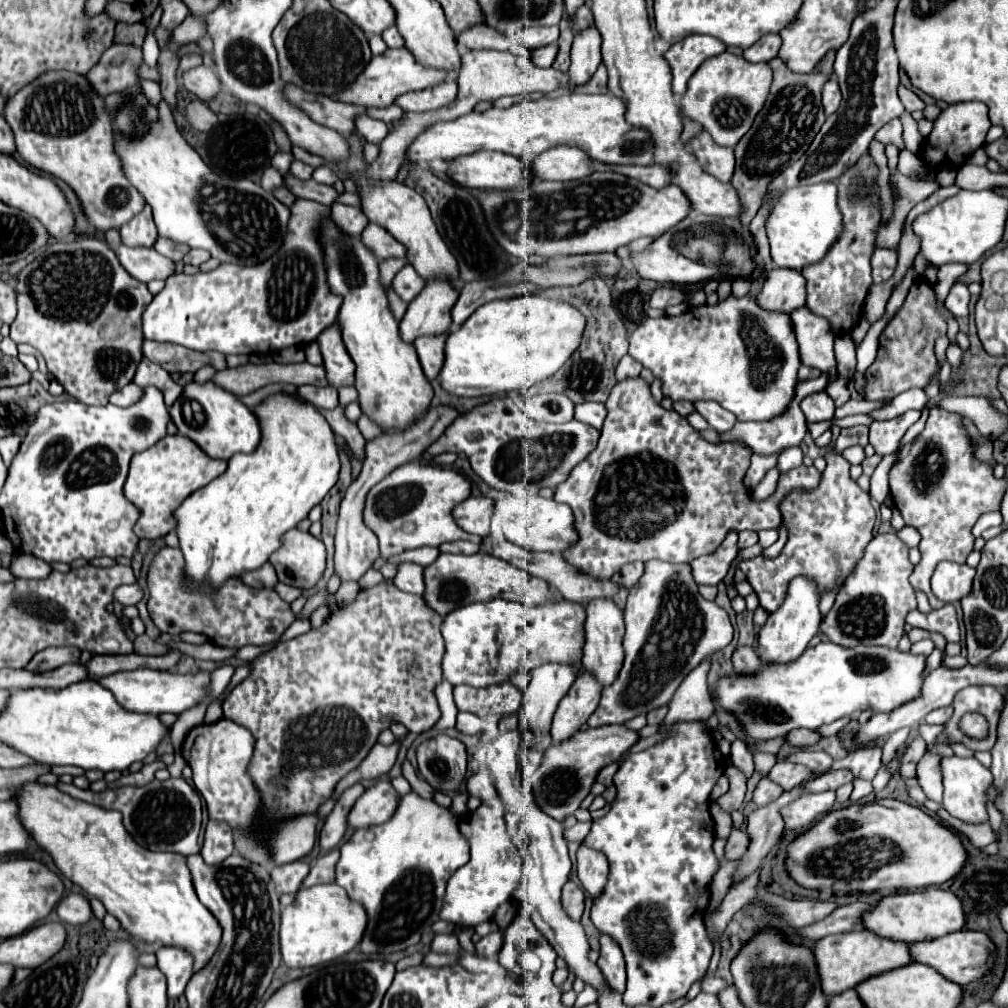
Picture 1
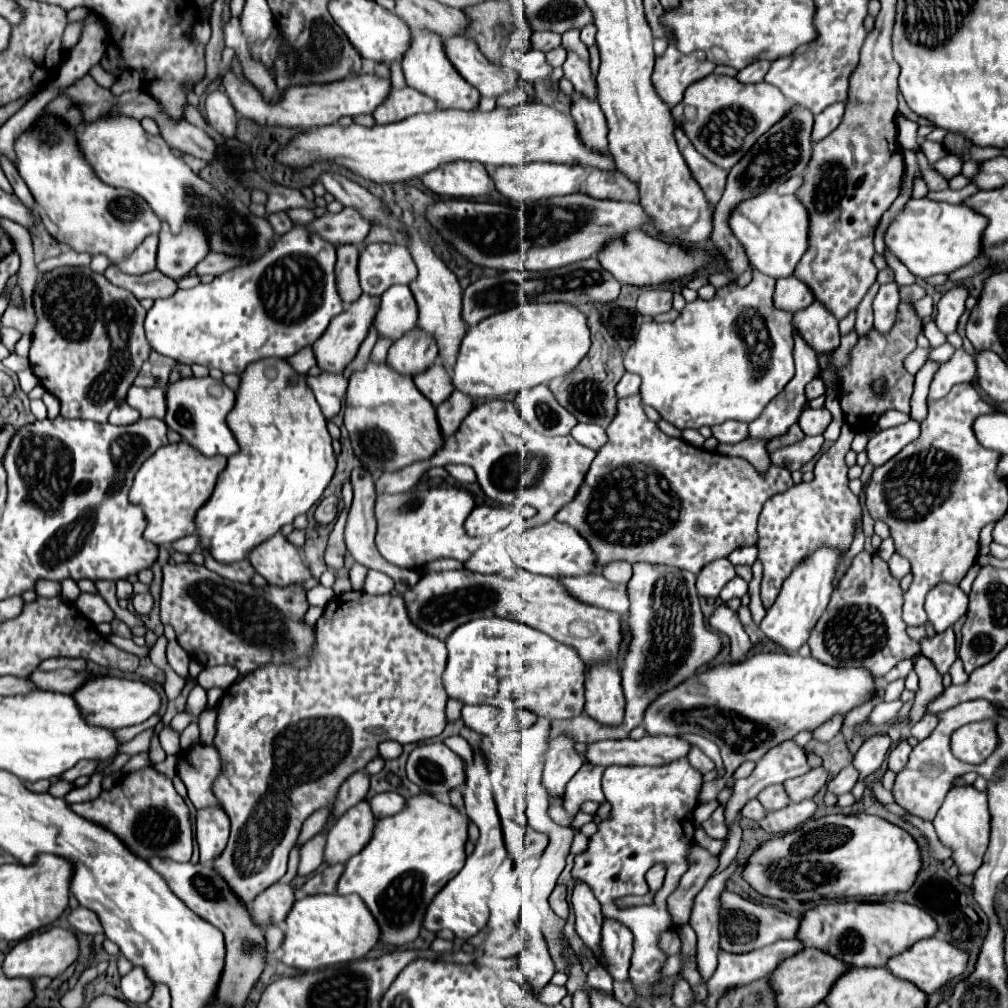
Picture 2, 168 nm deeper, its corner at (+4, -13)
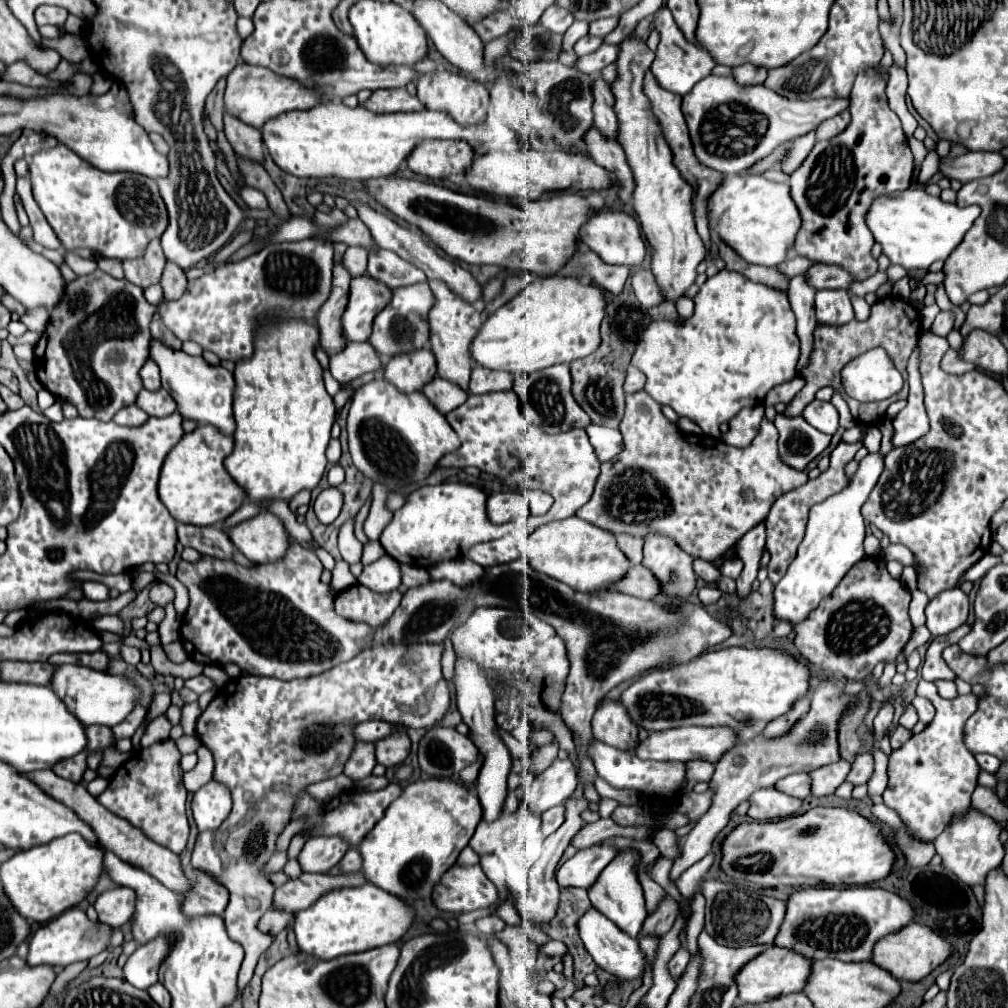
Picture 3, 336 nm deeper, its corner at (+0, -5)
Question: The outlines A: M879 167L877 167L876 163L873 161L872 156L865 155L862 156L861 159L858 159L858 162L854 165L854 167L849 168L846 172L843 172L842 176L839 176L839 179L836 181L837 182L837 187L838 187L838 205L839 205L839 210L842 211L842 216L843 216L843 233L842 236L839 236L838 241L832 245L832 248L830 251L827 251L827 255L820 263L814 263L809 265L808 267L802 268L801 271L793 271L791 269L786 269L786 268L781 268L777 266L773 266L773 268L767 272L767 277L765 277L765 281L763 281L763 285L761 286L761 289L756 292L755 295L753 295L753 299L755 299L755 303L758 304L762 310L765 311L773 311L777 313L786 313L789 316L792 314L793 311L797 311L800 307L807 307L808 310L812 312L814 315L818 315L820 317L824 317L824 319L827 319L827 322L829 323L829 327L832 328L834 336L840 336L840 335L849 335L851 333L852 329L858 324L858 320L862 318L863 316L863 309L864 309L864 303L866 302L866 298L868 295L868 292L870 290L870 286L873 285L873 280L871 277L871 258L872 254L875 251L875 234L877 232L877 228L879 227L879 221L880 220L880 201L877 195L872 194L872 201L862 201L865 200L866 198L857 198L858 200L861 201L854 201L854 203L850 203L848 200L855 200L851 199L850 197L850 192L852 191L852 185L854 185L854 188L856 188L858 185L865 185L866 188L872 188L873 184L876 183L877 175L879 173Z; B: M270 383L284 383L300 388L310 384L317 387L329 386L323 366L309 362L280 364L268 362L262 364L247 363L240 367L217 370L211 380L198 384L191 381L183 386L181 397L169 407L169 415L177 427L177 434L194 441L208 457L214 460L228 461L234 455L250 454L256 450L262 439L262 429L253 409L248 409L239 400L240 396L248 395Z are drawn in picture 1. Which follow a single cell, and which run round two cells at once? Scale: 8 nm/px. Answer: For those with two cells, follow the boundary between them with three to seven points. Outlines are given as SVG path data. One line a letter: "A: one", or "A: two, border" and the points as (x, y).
A: two, border (801, 271), (806, 287), (805, 305)
B: two, border (211, 379), (218, 386), (225, 388), (238, 398)

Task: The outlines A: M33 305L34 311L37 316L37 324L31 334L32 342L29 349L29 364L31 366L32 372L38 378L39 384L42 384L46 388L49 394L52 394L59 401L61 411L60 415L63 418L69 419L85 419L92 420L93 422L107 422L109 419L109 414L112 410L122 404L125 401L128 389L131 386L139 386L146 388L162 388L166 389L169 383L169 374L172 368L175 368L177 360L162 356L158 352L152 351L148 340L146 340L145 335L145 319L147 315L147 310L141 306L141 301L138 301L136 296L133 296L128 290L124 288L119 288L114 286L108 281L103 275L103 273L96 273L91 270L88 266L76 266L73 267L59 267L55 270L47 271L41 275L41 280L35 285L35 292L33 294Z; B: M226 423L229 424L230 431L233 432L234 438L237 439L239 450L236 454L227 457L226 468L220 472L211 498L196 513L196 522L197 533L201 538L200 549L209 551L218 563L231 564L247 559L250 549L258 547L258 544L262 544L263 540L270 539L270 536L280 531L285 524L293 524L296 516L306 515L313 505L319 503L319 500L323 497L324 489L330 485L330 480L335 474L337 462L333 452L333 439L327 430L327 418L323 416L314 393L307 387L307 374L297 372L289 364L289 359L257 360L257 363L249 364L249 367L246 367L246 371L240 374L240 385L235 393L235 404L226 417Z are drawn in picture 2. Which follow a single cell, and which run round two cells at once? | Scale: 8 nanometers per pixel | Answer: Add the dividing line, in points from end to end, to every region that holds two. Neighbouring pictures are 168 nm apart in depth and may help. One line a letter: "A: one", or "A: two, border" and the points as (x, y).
A: two, border (151, 350), (134, 378), (133, 384)
B: one

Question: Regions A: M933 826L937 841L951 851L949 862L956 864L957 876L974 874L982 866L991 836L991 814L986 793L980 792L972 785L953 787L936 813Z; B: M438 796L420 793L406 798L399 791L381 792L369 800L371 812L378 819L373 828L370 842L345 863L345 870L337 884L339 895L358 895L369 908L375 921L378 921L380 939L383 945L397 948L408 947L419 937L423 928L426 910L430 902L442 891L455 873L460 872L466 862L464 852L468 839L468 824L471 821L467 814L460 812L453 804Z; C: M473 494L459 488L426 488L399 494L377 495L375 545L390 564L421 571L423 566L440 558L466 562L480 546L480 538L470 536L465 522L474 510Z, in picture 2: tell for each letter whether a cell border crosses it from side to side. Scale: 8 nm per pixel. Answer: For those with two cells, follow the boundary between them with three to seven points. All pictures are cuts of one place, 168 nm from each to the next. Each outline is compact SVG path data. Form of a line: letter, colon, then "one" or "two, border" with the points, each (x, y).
A: one
B: two, border (406, 798), (404, 806), (398, 812), (396, 811), (378, 820)
C: one

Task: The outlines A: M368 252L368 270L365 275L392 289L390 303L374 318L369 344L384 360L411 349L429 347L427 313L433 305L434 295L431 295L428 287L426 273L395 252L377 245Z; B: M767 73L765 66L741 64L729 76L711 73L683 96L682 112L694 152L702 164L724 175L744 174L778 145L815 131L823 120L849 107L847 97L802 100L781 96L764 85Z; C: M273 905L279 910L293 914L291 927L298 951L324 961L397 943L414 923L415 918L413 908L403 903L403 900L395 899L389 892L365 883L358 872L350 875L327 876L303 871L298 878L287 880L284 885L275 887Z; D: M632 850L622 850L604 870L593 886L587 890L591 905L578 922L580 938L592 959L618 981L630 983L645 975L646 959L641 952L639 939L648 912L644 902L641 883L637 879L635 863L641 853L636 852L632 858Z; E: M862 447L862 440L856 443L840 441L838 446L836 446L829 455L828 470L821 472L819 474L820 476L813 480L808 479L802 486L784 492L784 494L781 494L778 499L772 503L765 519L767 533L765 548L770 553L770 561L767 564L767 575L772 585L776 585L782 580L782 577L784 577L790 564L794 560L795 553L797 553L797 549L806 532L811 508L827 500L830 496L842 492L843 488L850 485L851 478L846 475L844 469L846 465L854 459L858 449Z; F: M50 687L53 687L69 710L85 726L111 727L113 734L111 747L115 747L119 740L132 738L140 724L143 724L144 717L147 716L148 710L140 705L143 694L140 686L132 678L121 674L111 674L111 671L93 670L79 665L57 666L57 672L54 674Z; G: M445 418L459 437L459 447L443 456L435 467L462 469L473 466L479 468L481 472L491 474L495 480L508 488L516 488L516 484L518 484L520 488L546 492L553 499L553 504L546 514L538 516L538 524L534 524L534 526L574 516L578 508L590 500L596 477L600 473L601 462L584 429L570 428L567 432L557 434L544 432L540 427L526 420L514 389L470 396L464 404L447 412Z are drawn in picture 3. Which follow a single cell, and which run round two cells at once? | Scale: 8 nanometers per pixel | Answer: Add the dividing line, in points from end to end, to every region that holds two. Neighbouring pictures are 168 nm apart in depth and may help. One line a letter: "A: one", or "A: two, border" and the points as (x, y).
A: two, border (426, 282), (401, 285), (392, 289)
B: two, border (730, 75), (743, 84), (763, 83)
C: two, border (365, 883), (330, 889), (322, 893), (308, 907), (299, 909), (293, 914)
D: two, border (591, 905), (594, 905), (627, 935), (638, 939)
E: one
F: two, border (139, 705), (119, 723), (111, 727)
G: one

